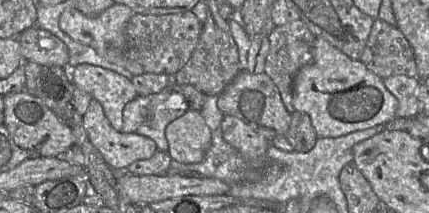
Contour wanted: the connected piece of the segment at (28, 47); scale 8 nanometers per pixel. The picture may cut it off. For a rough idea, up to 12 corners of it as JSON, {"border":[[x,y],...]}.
{"border":[[34,26],[21,32],[22,64],[68,66],[68,48]]}

